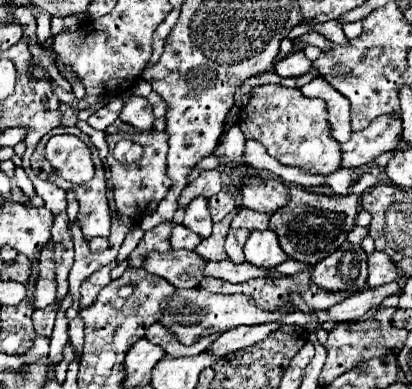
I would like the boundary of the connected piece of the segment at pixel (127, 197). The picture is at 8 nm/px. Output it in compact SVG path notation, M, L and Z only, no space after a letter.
M118 132L114 136L108 136L106 142L108 146L114 146L118 140L122 138L130 138L138 144L144 146L144 156L134 162L134 164L120 164L118 160L112 158L112 154L108 154L108 164L112 168L112 182L114 182L114 204L118 208L120 214L136 218L142 208L144 208L144 216L148 216L150 212L156 210L158 202L166 196L168 188L170 188L170 180L164 176L164 168L166 168L166 154L168 154L168 132L136 132L136 134L124 134Z

